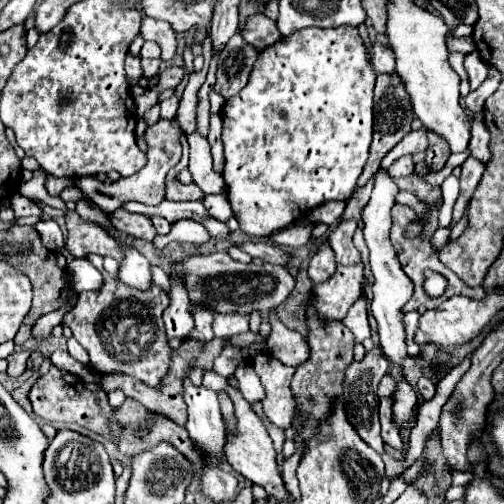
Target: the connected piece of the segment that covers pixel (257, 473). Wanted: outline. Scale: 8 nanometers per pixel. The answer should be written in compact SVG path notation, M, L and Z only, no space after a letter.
M232 388L232 400L236 402L236 414L240 414L240 434L236 434L236 438L226 438L226 446L224 446L224 454L228 464L240 472L242 476L246 476L248 480L252 480L254 484L260 484L262 488L266 488L266 492L276 498L276 500L284 500L284 502L294 502L294 498L290 496L290 492L284 486L278 462L276 462L276 452L272 448L272 440L268 436L268 432L262 428L260 420L256 418L256 414L252 412L250 404L244 400L244 396L240 394L240 390Z

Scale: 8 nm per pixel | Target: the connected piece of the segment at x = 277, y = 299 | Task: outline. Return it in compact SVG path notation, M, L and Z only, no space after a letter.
M202 254L202 256L192 256L180 264L172 266L172 274L176 270L184 270L188 278L188 292L190 292L190 302L208 302L212 310L216 312L242 312L242 314L252 314L254 310L262 312L262 322L266 324L268 332L268 312L282 304L290 290L294 288L294 276L278 264L240 264L230 258L230 254Z

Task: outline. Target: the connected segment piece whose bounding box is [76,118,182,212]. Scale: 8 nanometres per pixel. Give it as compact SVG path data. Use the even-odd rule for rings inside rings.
M160 118L156 124L148 126L146 132L144 132L144 138L148 142L148 164L138 170L136 174L128 176L128 178L120 178L116 182L100 182L96 176L88 176L88 178L76 178L76 186L92 198L92 202L96 206L100 206L104 212L108 210L116 210L120 208L124 202L140 202L140 204L160 204L164 200L164 178L166 178L166 172L180 160L180 154L182 154L182 146L180 146L180 138L182 138L182 128L178 124L176 118L172 120L166 120L166 118Z

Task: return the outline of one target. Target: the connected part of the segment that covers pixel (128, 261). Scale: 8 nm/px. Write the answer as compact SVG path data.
M122 246L124 250L124 262L120 266L120 280L126 282L128 286L136 286L136 288L148 288L150 286L150 264L148 260L134 248Z

